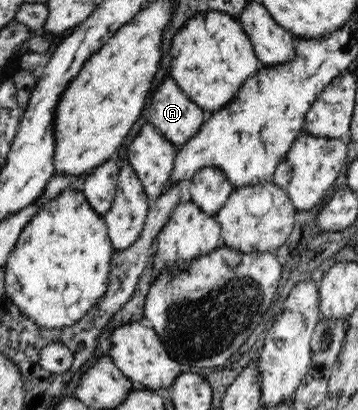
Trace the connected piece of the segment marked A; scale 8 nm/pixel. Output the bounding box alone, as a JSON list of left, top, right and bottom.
[149,76,208,148]

